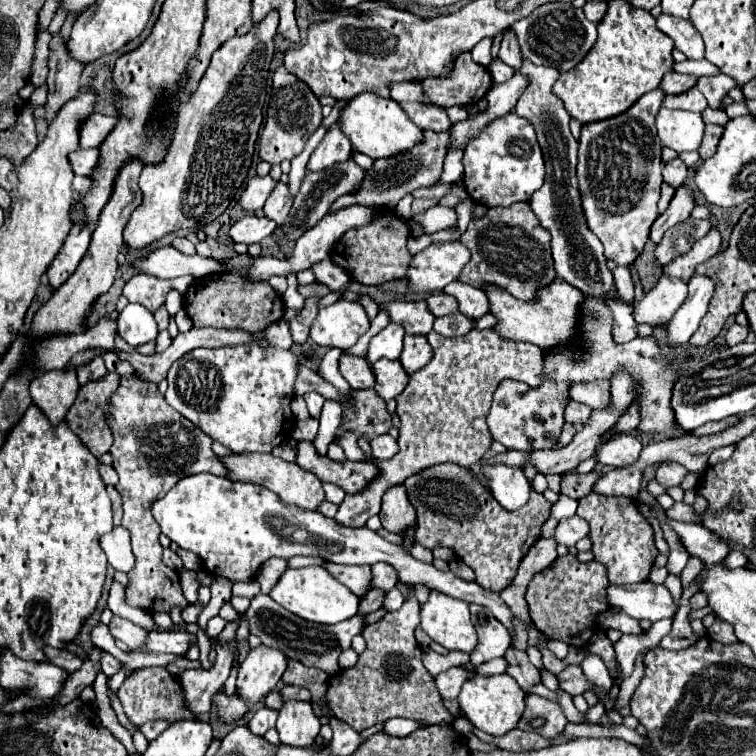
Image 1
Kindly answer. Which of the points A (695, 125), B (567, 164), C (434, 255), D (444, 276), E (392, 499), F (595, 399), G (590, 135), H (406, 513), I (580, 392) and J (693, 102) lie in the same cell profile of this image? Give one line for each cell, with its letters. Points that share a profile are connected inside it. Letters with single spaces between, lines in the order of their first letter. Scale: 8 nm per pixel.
A
B
C D
E H
F I
G
J

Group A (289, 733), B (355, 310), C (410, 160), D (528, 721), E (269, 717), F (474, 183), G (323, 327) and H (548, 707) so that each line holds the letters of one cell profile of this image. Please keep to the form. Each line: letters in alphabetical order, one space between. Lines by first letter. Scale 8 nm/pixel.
A
B G
C
D H
E
F

